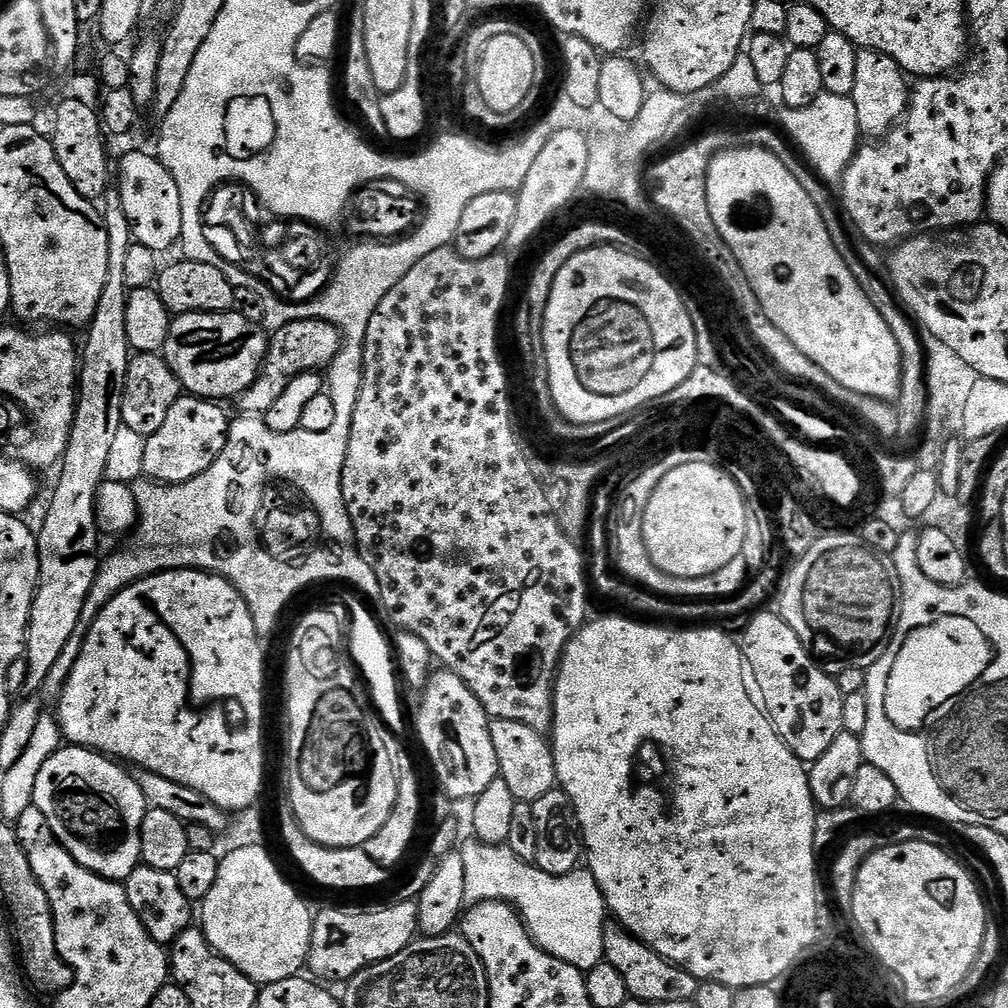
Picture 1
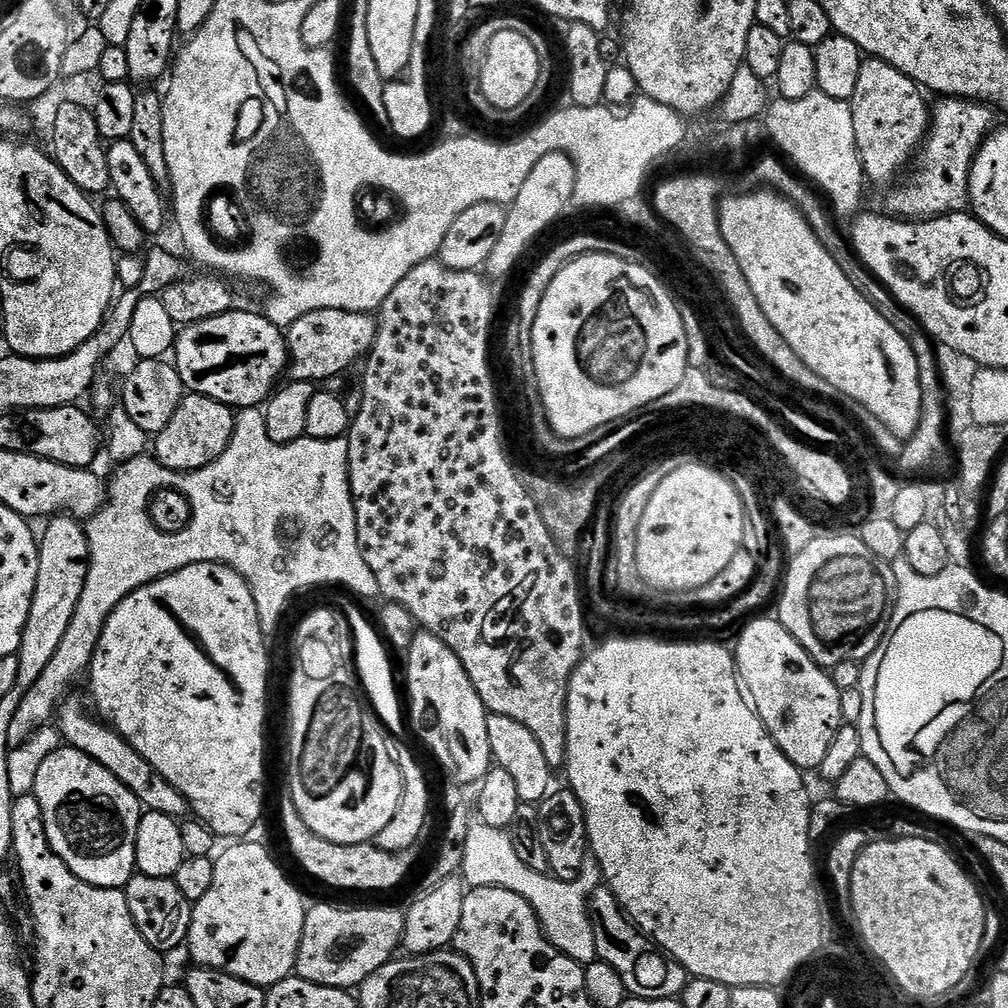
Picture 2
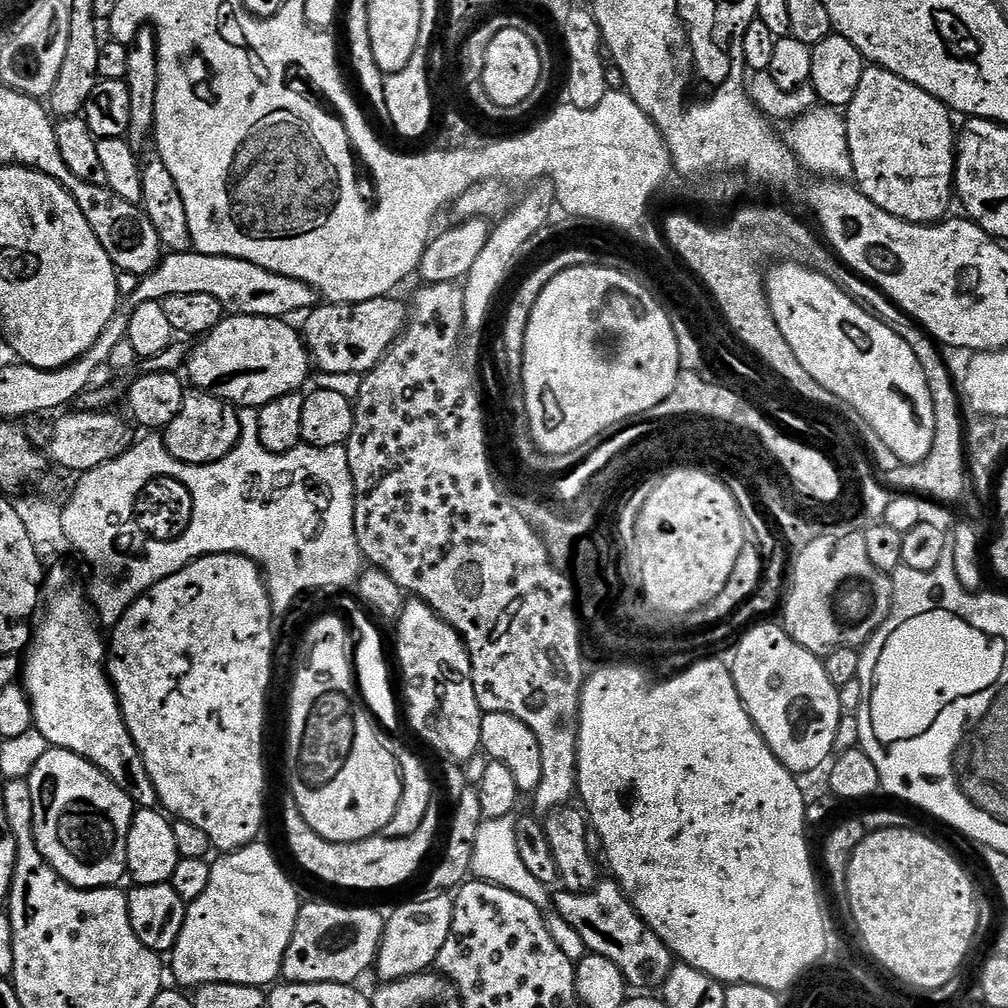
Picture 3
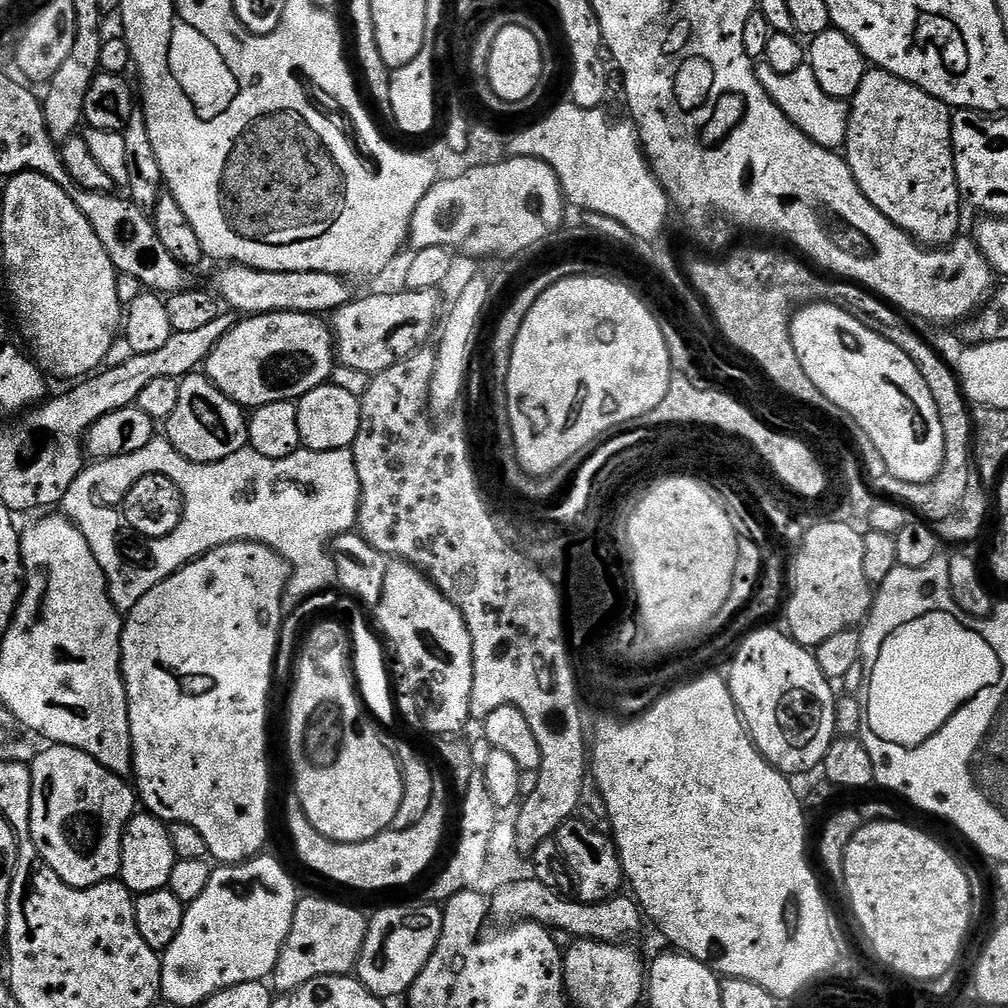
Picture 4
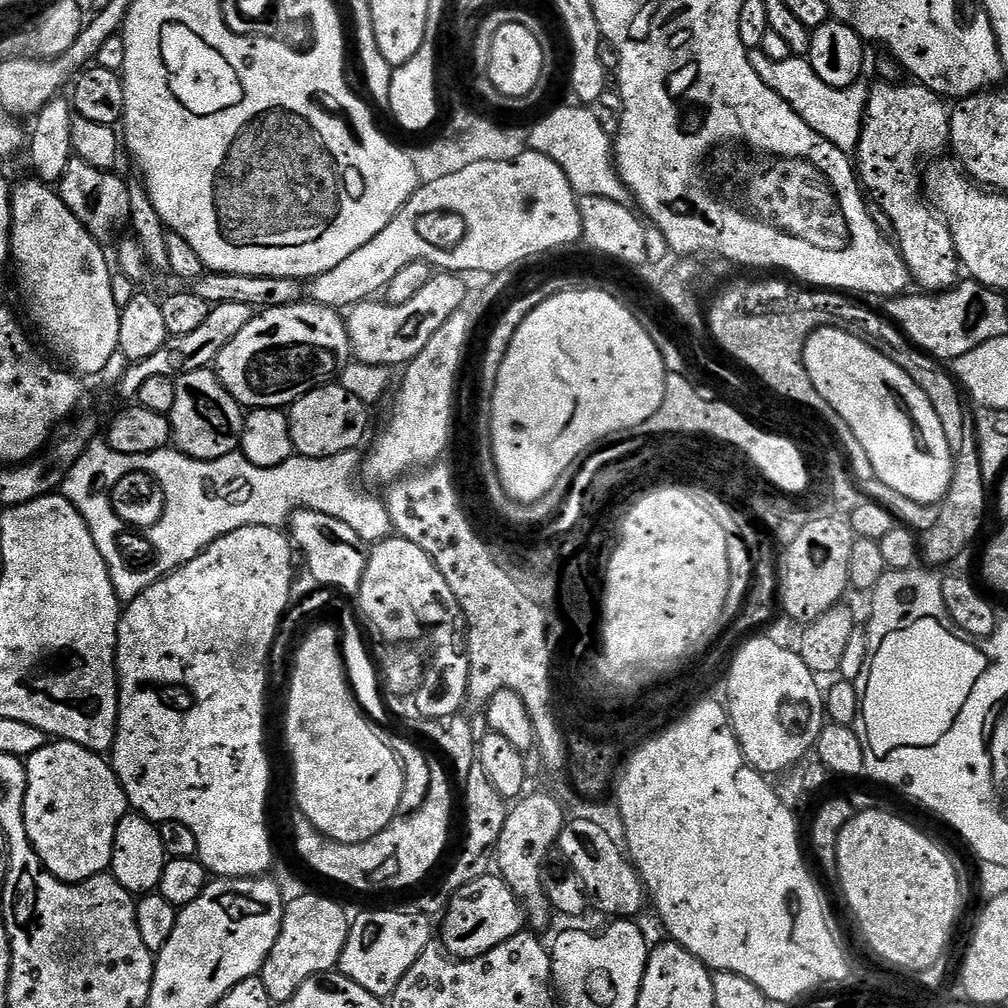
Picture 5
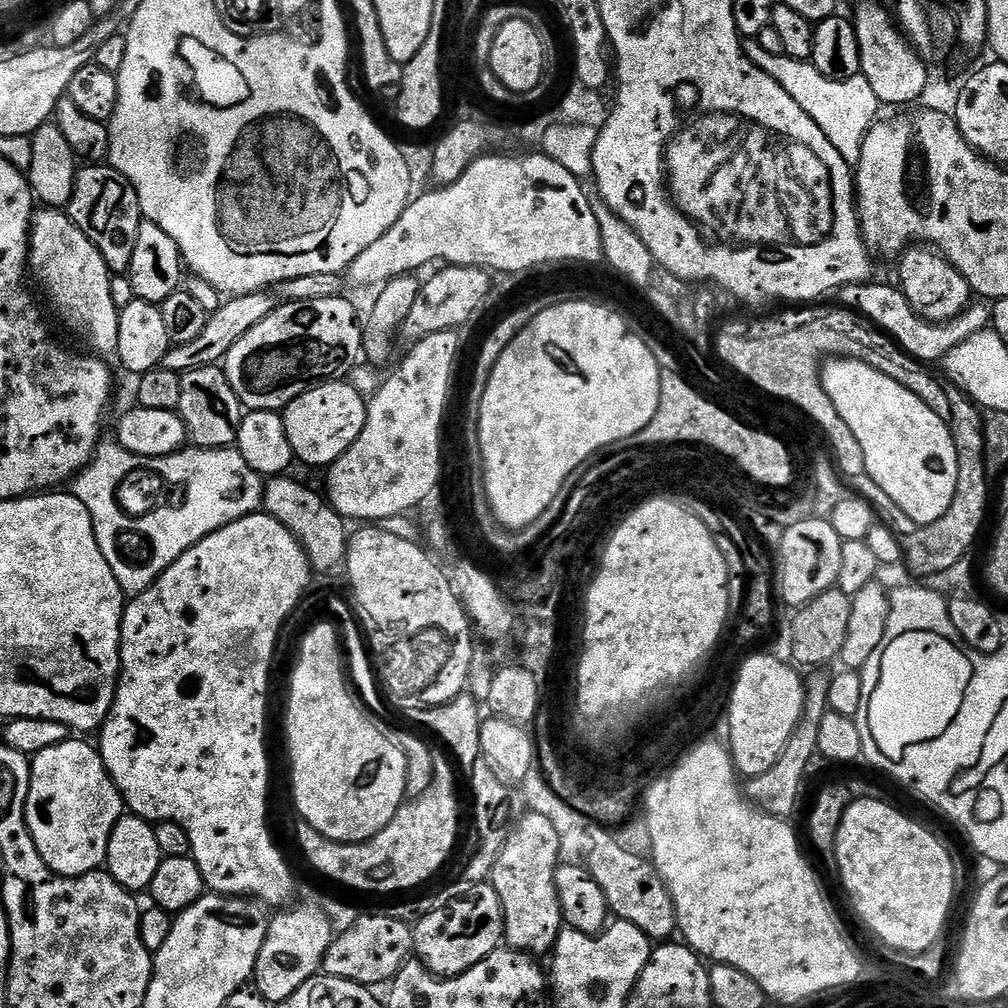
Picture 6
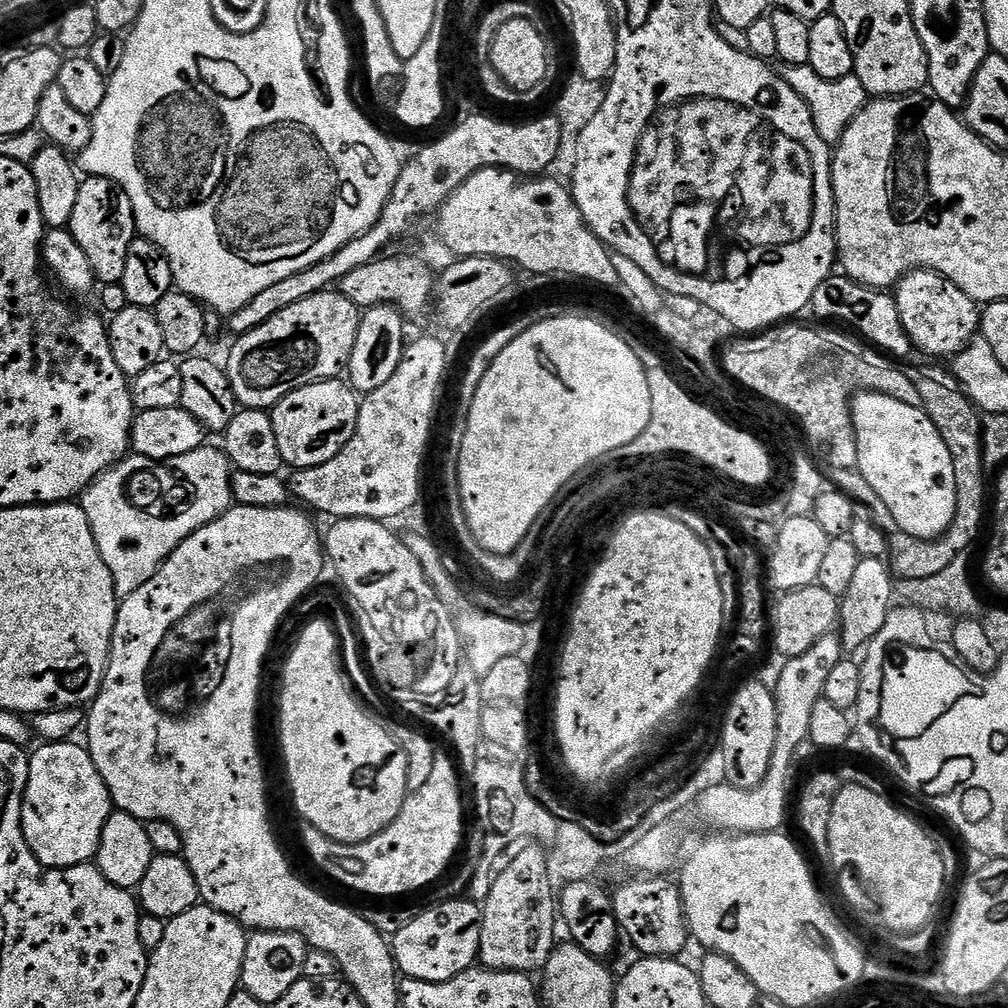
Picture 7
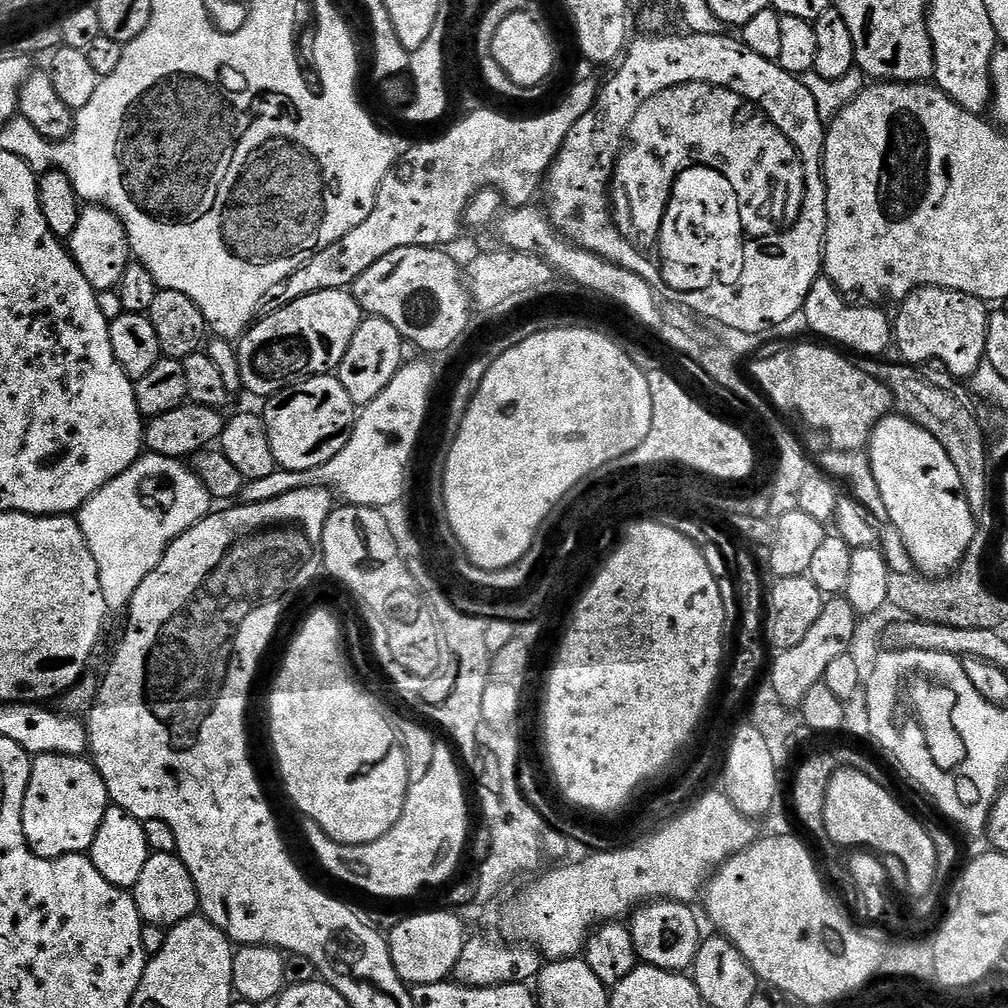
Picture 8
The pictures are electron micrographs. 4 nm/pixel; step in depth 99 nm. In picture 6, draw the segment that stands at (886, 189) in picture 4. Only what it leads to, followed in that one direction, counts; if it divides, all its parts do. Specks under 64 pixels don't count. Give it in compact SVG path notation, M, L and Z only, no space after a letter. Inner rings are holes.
M912 246L899 257L900 280L898 287L910 302L917 316L929 320L932 324L945 324L962 314L973 299L971 286L962 278L962 274L946 257L928 246Z

